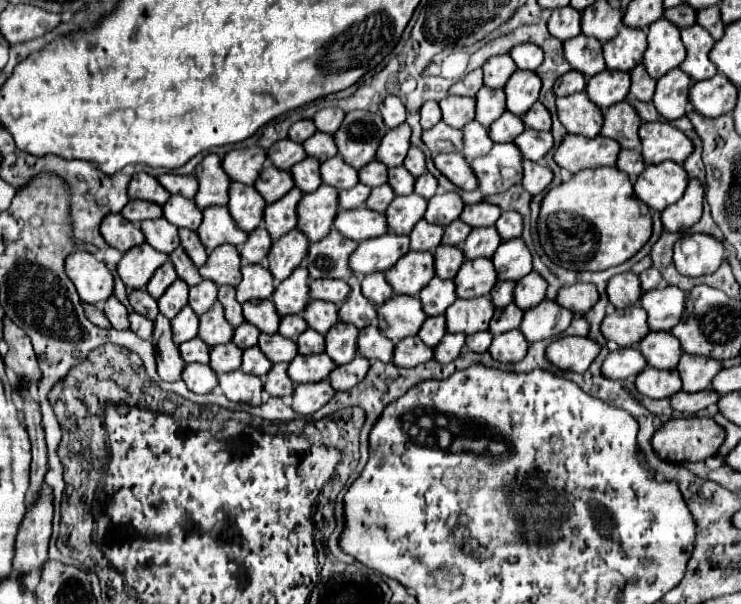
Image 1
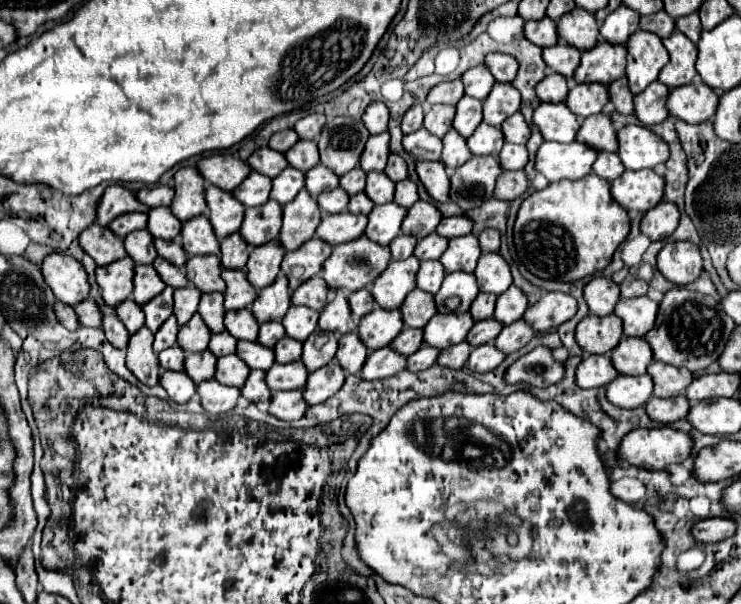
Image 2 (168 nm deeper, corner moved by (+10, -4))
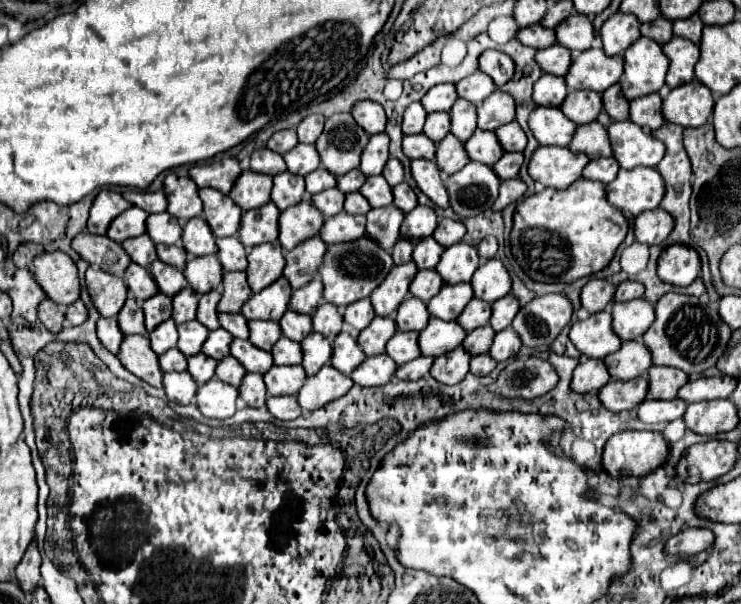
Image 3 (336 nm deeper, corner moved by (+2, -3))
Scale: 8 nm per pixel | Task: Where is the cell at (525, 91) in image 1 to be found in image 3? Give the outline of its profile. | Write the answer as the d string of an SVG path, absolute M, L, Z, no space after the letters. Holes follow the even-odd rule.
M495 90L477 110L477 126L481 130L497 130L515 118L515 100L511 94Z

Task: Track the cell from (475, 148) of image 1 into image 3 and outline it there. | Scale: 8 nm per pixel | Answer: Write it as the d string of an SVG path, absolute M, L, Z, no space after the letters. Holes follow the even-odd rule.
M445 136L445 140L439 142L437 146L437 164L443 172L453 174L457 170L461 170L465 164L469 162L469 156L465 152L465 146L461 140L457 140L457 136Z

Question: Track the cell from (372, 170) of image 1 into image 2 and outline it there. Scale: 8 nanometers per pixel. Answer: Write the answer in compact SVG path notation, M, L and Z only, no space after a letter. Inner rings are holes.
M355 167L349 173L339 177L339 187L345 189L345 193L349 193L349 195L361 193L365 189L365 177L367 177L367 173L361 167Z

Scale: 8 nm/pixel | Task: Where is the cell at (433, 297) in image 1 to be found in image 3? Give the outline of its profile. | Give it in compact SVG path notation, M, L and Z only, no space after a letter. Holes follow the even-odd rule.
M409 296L401 302L401 308L397 310L397 330L407 332L407 330L423 330L425 324L429 322L431 314L427 310L427 304L423 300L417 300L415 296Z

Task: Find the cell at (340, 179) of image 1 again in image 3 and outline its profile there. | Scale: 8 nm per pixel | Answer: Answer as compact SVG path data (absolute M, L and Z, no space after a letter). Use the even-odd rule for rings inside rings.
M319 166L317 170L313 170L311 174L305 176L305 184L307 184L307 194L313 196L321 190L327 190L327 188L335 188L337 186L337 178L325 170L323 166Z

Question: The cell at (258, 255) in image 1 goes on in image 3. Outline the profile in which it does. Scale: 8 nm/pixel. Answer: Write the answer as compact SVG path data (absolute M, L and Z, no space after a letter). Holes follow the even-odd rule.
M237 236L217 238L219 260L225 270L245 270L247 268L247 252Z

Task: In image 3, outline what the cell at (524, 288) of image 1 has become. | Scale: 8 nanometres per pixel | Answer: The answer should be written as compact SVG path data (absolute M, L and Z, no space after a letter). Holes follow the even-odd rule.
M507 294L505 298L493 302L493 316L489 320L491 328L495 332L505 330L513 322L513 318L517 316L519 310L521 310L521 304L519 304L519 300L513 294Z

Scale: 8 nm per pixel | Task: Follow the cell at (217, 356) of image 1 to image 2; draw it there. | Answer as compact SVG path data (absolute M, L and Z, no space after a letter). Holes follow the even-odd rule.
M209 351L191 353L185 357L185 373L195 381L195 385L199 385L201 381L207 381L215 375L215 363L217 357Z

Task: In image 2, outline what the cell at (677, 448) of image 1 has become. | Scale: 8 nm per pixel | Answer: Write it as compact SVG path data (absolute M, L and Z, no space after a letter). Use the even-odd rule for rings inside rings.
M671 427L659 429L633 429L617 449L617 463L627 463L639 469L665 469L667 465L681 463L691 453L691 437Z

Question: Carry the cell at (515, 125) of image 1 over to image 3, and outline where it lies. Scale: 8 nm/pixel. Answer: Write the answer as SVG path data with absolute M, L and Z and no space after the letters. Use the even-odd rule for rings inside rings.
M477 130L465 142L465 150L471 160L487 164L487 166L493 166L503 156L503 148L501 148L495 132L485 132L485 130Z

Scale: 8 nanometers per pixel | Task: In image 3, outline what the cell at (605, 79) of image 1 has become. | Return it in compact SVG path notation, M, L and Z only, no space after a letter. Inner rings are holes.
M571 92L561 104L561 110L575 124L587 124L599 116L599 112L603 110L603 100L599 92Z

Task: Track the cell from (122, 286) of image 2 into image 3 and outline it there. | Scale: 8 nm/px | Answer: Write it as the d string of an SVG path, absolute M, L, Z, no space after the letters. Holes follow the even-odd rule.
M89 266L85 274L85 282L101 316L117 316L117 312L123 308L129 294L125 280L107 274L97 266Z

